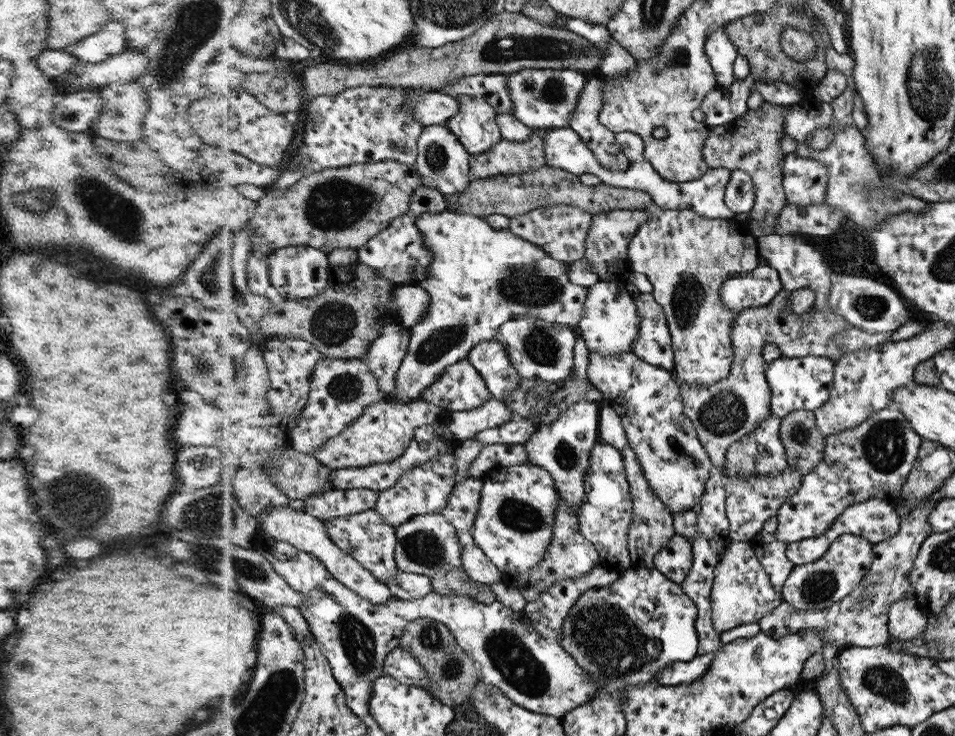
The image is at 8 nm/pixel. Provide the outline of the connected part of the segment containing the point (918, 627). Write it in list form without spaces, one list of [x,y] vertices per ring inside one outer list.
[[[904,598],[893,602],[888,609],[889,639],[912,639],[926,630],[928,613],[914,598]]]

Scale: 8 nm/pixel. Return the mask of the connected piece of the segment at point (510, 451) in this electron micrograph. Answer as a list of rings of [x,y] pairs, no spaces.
[[[494,444],[484,446],[470,464],[470,477],[483,478],[494,467],[528,464],[525,445]]]

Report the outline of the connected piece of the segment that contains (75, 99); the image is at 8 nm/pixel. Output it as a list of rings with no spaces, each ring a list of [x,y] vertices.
[[[98,90],[76,91],[58,98],[53,108],[54,124],[79,133],[94,126],[102,113],[102,98]]]

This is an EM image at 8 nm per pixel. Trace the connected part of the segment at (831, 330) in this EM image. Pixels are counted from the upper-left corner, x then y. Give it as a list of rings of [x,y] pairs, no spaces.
[[[782,289],[772,303],[761,308],[748,308],[733,320],[731,340],[734,360],[730,375],[712,385],[688,385],[681,383],[681,394],[686,415],[696,426],[701,444],[709,453],[714,468],[720,468],[725,455],[734,443],[738,443],[757,430],[772,412],[772,389],[766,377],[766,363],[762,352],[768,344],[776,344],[784,357],[825,356],[837,362],[848,352],[840,351],[835,337],[850,328],[850,324],[834,312],[820,313],[815,304],[801,316],[787,312],[787,300],[791,292]]]

